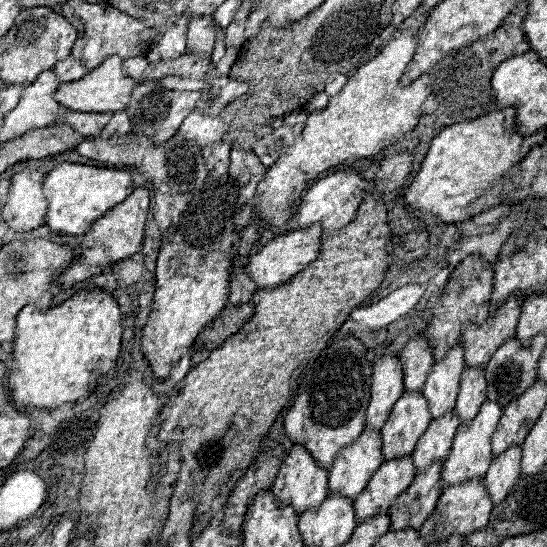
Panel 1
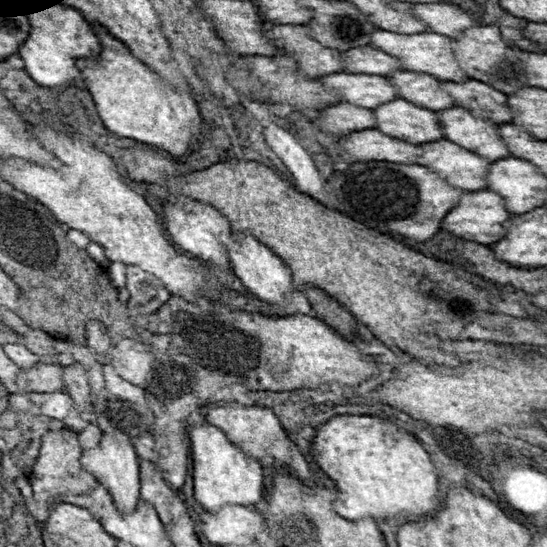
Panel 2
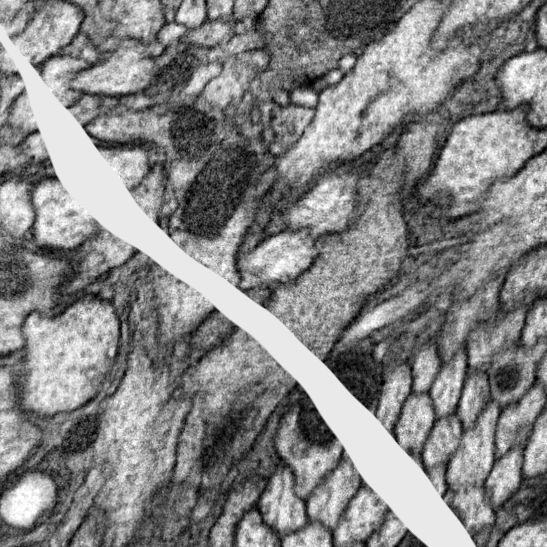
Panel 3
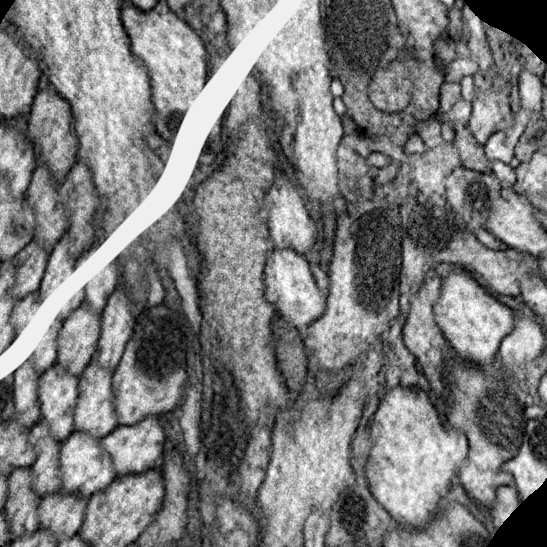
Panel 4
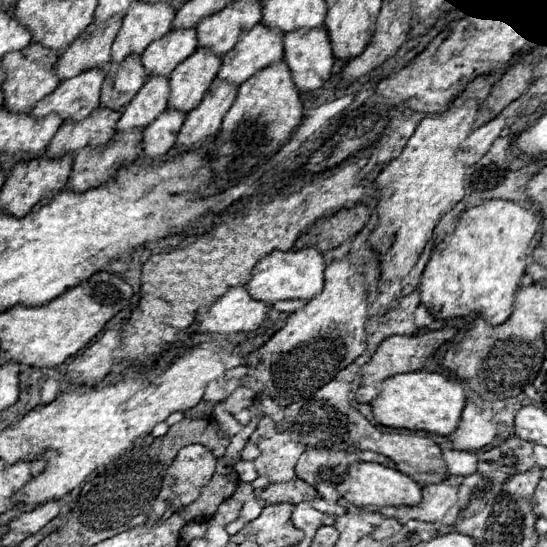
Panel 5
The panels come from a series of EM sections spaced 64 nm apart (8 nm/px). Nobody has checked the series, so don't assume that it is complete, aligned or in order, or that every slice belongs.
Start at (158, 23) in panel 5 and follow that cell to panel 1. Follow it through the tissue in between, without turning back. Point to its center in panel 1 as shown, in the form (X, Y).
(471, 451)

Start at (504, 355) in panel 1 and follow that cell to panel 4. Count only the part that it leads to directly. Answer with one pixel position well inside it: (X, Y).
(12, 224)

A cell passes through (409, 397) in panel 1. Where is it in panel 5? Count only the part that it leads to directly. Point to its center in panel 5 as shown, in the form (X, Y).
(189, 81)

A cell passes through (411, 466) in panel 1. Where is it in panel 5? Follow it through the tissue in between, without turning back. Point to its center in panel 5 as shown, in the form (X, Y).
(219, 30)

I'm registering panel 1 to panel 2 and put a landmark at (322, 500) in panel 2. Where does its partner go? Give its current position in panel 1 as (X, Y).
(42, 289)

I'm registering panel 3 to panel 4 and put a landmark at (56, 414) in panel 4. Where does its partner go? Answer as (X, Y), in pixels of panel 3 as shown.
(354, 534)

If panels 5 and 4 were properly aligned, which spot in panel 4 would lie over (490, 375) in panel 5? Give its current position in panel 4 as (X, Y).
(493, 390)

